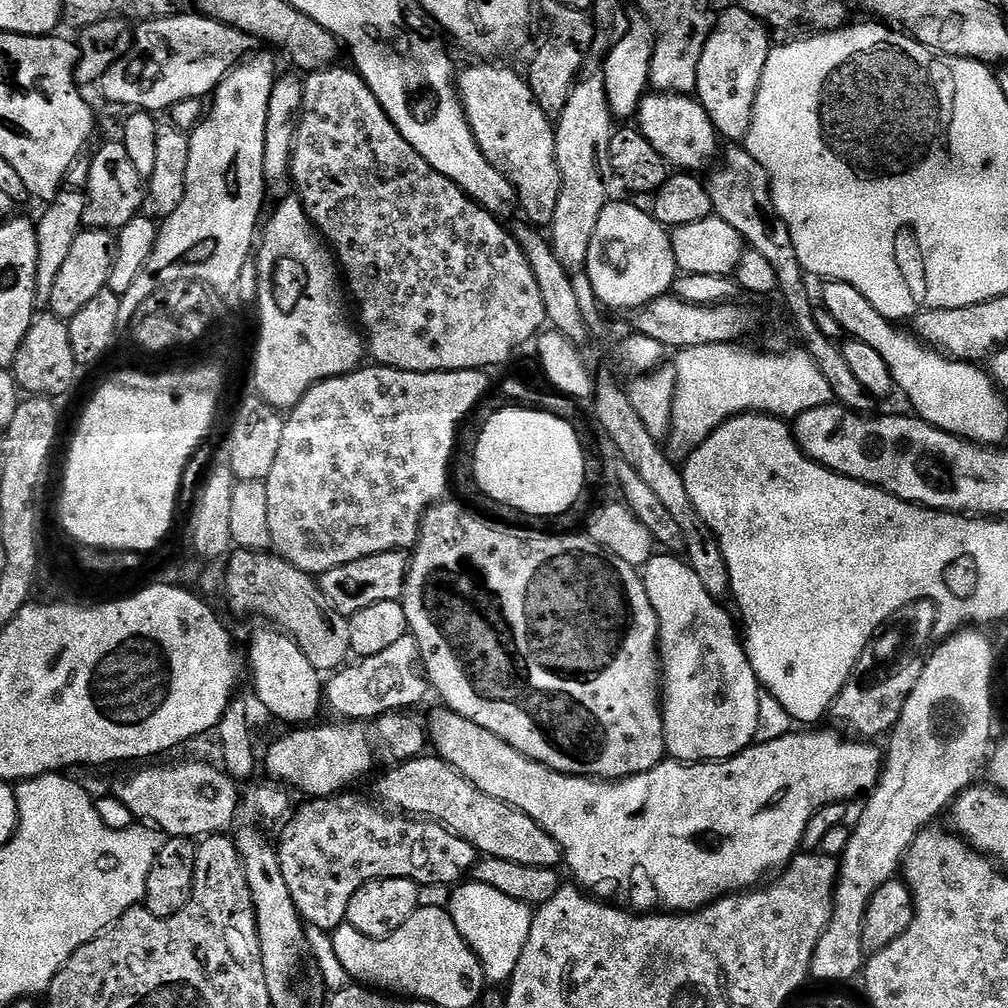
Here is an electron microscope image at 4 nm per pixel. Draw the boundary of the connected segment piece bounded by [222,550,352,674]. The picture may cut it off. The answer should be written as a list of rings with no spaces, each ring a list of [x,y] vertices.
[[[236,550],[227,557],[226,564],[228,566],[223,569],[222,595],[238,615],[253,612],[256,616],[265,616],[268,619],[265,621],[287,632],[298,642],[310,666],[314,666],[314,670],[321,674],[331,674],[349,663],[352,652],[349,617],[330,606],[322,594],[317,577],[298,570],[271,551]]]

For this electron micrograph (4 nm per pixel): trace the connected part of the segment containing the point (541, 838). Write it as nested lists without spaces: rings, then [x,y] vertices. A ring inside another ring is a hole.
[[[424,754],[414,760],[406,760],[395,765],[393,772],[388,772],[380,781],[376,788],[380,791],[380,796],[385,800],[385,805],[399,810],[413,818],[427,818],[436,821],[444,828],[449,828],[456,836],[460,836],[470,846],[474,846],[477,853],[494,858],[506,858],[506,862],[522,862],[522,866],[542,866],[543,868],[556,868],[561,863],[560,847],[534,818],[530,818],[524,812],[510,807],[506,802],[498,798],[490,798],[478,786],[474,786],[458,770],[454,770],[452,764],[441,760],[435,754]]]

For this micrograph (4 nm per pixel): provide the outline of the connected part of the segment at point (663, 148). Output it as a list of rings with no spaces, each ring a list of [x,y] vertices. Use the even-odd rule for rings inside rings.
[[[657,91],[645,95],[644,101],[640,103],[638,127],[650,142],[650,146],[654,146],[654,150],[662,154],[664,163],[673,169],[696,174],[701,171],[699,168],[706,167],[715,156],[717,159],[716,127],[714,122],[710,122],[710,114],[706,114],[695,95],[675,96],[672,92]]]

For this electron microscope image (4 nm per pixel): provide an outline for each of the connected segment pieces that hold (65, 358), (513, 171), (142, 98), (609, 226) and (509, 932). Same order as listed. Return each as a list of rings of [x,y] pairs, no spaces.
[[[51,310],[37,314],[32,319],[30,330],[26,330],[26,338],[22,338],[22,347],[18,349],[10,371],[16,380],[16,387],[29,397],[57,398],[66,395],[78,371],[74,350],[70,346],[68,321],[58,318]]]
[[[476,62],[473,68],[459,73],[460,102],[468,119],[470,130],[482,154],[512,183],[515,199],[524,207],[527,223],[532,226],[551,225],[554,210],[558,207],[560,171],[556,161],[556,130],[553,121],[543,112],[534,98],[527,79],[512,68],[499,68],[496,62]]]
[[[203,14],[188,15],[167,16],[135,25],[128,53],[100,79],[99,87],[104,88],[104,96],[110,103],[125,104],[128,110],[160,114],[163,108],[170,110],[183,100],[211,97],[229,72],[253,51],[253,37],[242,30]]]
[[[610,202],[594,226],[594,238],[590,238],[587,272],[593,294],[608,308],[629,310],[658,299],[671,289],[668,287],[678,275],[669,229],[636,204]]]
[[[464,882],[451,892],[446,911],[454,926],[458,926],[458,934],[466,938],[470,950],[480,959],[485,981],[492,986],[507,985],[514,974],[514,966],[518,966],[518,958],[522,958],[522,946],[526,946],[526,938],[530,938],[533,909],[485,884]]]

